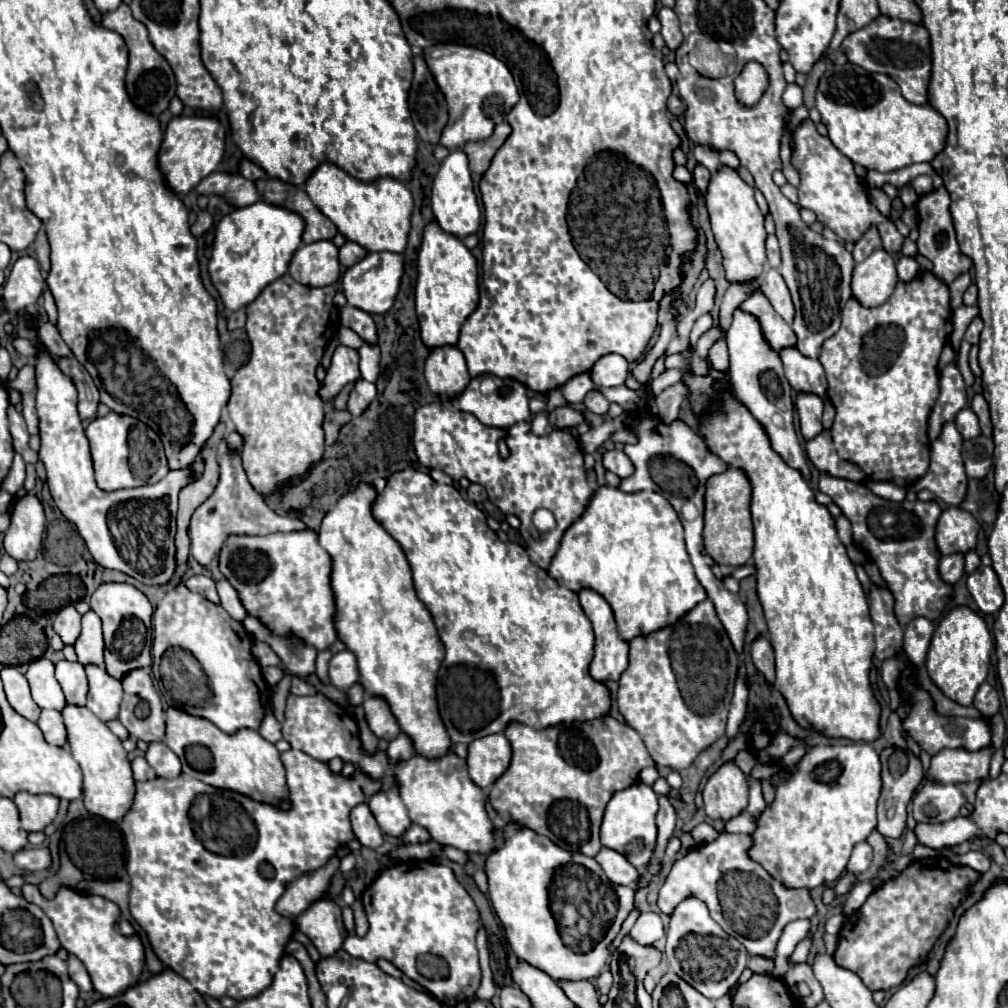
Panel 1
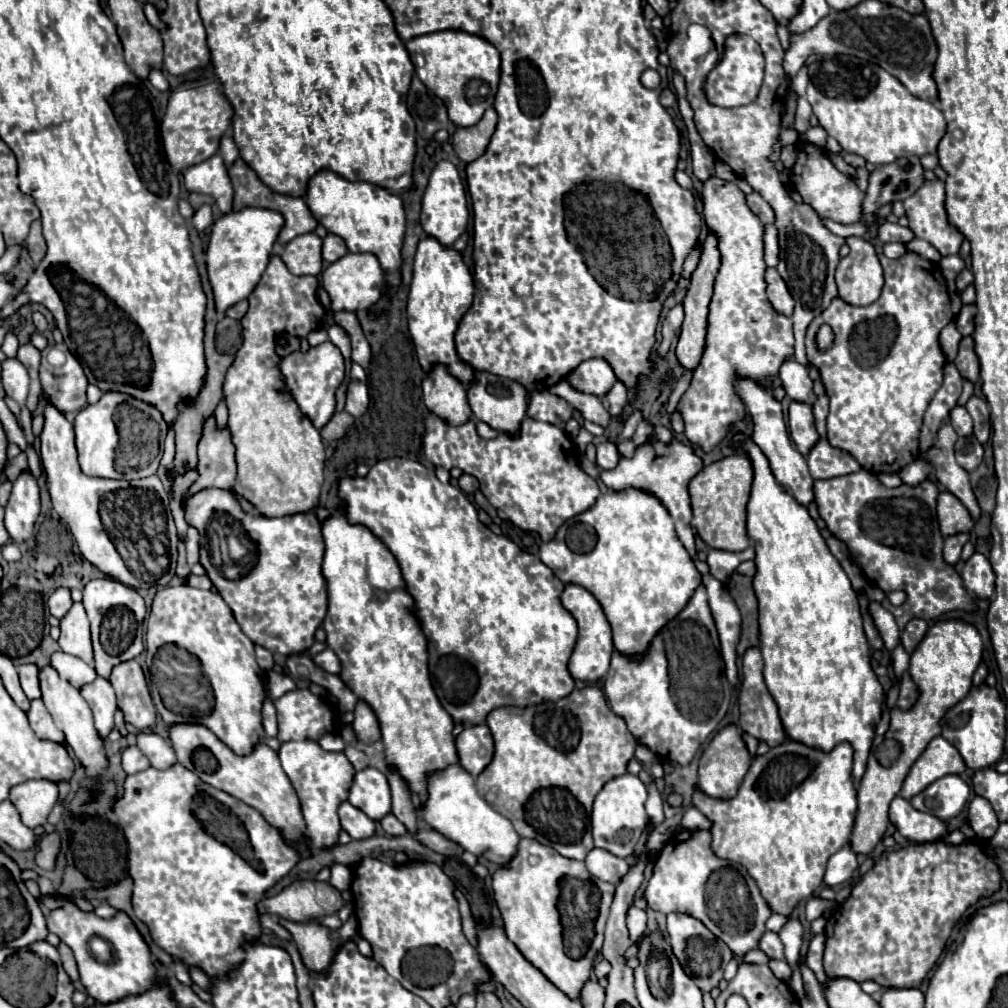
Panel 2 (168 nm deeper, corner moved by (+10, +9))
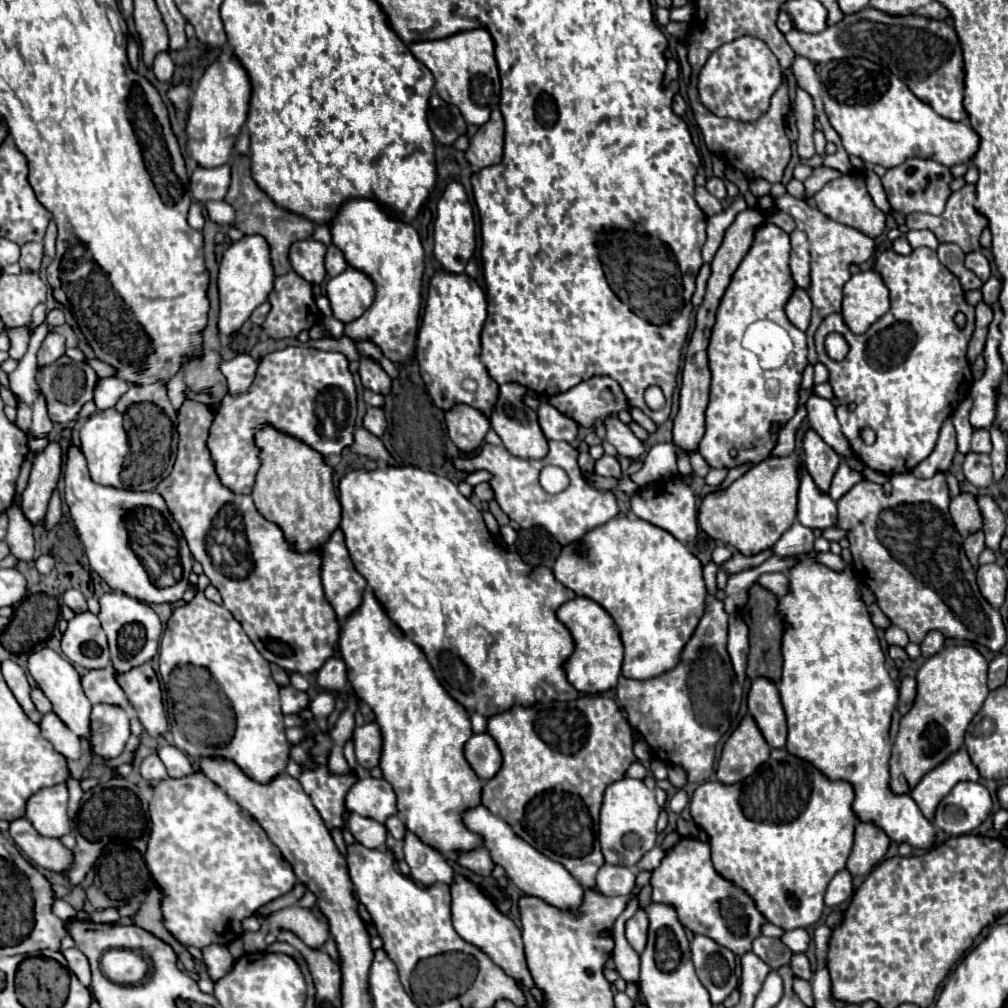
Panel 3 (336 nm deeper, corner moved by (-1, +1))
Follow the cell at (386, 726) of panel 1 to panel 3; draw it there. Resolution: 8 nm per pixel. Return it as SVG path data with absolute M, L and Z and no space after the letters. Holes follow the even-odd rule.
M363 724L353 732L353 746L359 766L371 770L381 758L381 732L377 724Z

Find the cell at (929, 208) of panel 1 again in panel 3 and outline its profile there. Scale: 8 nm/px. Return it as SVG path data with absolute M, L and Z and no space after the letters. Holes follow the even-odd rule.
M965 184L961 190L953 192L951 198L947 200L947 208L941 216L933 216L933 214L909 214L905 224L909 226L909 230L921 230L927 228L931 230L939 242L953 242L959 244L963 248L963 252L973 252L979 250L979 236L983 232L983 228L987 226L987 218L983 218L983 214L979 214L975 210L975 184Z

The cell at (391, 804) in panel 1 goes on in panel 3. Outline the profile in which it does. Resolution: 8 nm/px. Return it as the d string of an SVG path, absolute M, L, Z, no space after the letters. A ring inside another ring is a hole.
M371 776L357 780L345 798L347 812L363 814L377 822L385 822L391 814L397 814L395 802L397 800L391 784L383 778L377 780Z

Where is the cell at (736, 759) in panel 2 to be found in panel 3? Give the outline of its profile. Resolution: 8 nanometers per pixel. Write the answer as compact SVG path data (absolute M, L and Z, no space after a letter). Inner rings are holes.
M747 714L723 746L717 780L723 784L735 784L751 776L763 762L767 762L767 758L769 746L751 714Z

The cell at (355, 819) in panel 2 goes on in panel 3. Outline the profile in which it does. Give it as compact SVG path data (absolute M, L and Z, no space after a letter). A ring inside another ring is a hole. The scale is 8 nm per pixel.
M351 814L349 820L347 820L347 828L355 836L355 840L359 844L363 844L365 848L385 846L387 828L381 822L375 822L373 818L365 818L365 816L359 816L359 814Z

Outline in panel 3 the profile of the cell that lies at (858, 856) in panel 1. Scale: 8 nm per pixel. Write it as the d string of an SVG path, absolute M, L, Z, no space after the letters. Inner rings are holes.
M841 870L839 874L835 874L835 878L829 882L827 892L825 892L825 906L835 908L843 902L847 902L853 896L853 882L851 882L851 874L847 870Z

